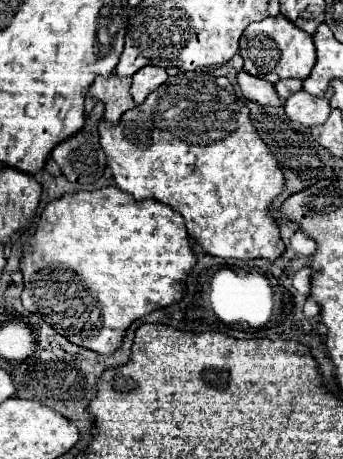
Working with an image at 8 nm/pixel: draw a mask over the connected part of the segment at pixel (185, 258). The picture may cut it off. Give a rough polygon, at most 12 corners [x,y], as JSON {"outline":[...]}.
{"outline":[[108,186],[50,202],[22,304],[114,354],[184,296],[184,218]]}

